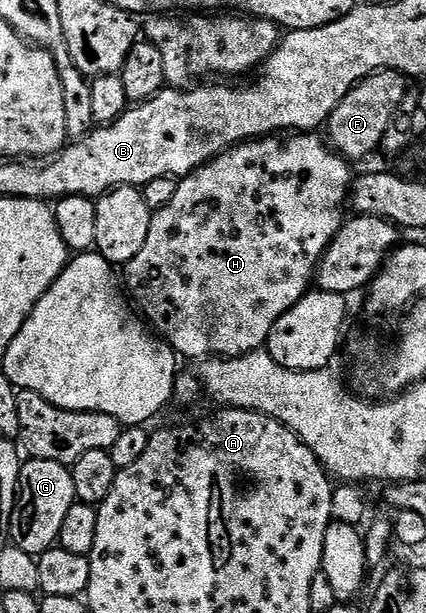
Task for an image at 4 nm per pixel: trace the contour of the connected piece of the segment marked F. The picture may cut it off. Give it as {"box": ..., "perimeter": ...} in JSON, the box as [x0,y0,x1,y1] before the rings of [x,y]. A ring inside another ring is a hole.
{"box":[328,70,408,160],"perimeter":[[[380,70],[376,74],[369,74],[358,85],[353,86],[344,96],[344,100],[330,114],[328,142],[337,153],[347,160],[366,158],[382,145],[385,129],[398,112],[398,106],[404,100],[408,89],[408,82],[403,75],[394,70]]]}

